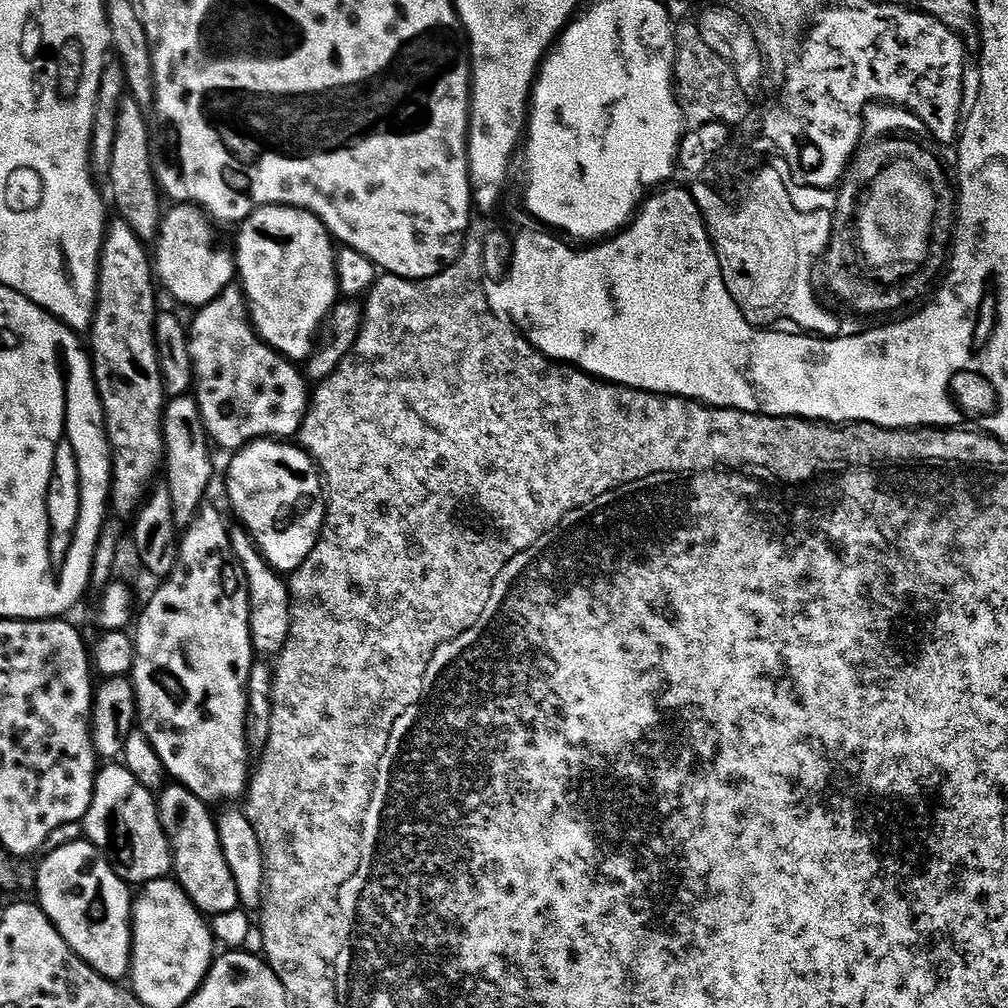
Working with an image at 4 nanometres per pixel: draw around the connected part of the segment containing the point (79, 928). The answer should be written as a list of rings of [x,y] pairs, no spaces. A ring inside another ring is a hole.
[[[72,840],[69,844],[64,844],[61,848],[54,849],[53,852],[41,862],[40,869],[36,872],[36,892],[40,895],[40,897],[38,897],[40,908],[47,914],[48,920],[56,927],[58,934],[62,934],[62,938],[66,943],[75,950],[76,955],[81,956],[95,972],[102,974],[107,980],[120,982],[123,981],[123,976],[125,979],[125,977],[129,975],[132,967],[132,913],[134,911],[134,892],[128,881],[123,880],[116,872],[113,861],[109,859],[99,847],[97,848],[98,849],[88,840]]]

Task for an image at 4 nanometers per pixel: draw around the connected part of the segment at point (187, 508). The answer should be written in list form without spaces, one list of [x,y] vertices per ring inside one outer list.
[[[186,394],[186,396],[178,396],[173,401],[172,399],[165,405],[164,411],[164,448],[165,448],[165,463],[164,472],[168,474],[166,483],[169,486],[170,496],[173,504],[173,514],[177,528],[186,529],[200,510],[205,497],[204,494],[210,484],[212,478],[212,462],[210,460],[210,452],[206,448],[203,438],[205,440],[206,434],[202,432],[202,424],[204,418],[199,414],[197,402],[193,395]]]

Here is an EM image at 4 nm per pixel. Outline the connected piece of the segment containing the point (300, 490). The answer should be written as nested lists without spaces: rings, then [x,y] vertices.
[[[258,439],[239,449],[228,468],[228,496],[241,525],[256,542],[264,559],[281,574],[295,573],[314,550],[324,530],[326,515],[326,480],[311,454],[299,443],[283,439]]]

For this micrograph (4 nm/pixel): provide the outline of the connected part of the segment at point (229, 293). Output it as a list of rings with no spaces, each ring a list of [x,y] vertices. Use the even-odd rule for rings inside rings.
[[[239,287],[226,289],[191,322],[196,325],[196,340],[224,340],[224,348],[220,348],[220,352],[224,352],[224,356],[240,356],[240,364],[232,364],[232,372],[236,372],[236,388],[240,388],[240,392],[236,392],[236,400],[244,400],[244,404],[248,404],[248,412],[252,412],[252,404],[256,404],[256,412],[308,414],[310,384],[305,373],[289,357],[261,340],[253,325],[247,299]]]

